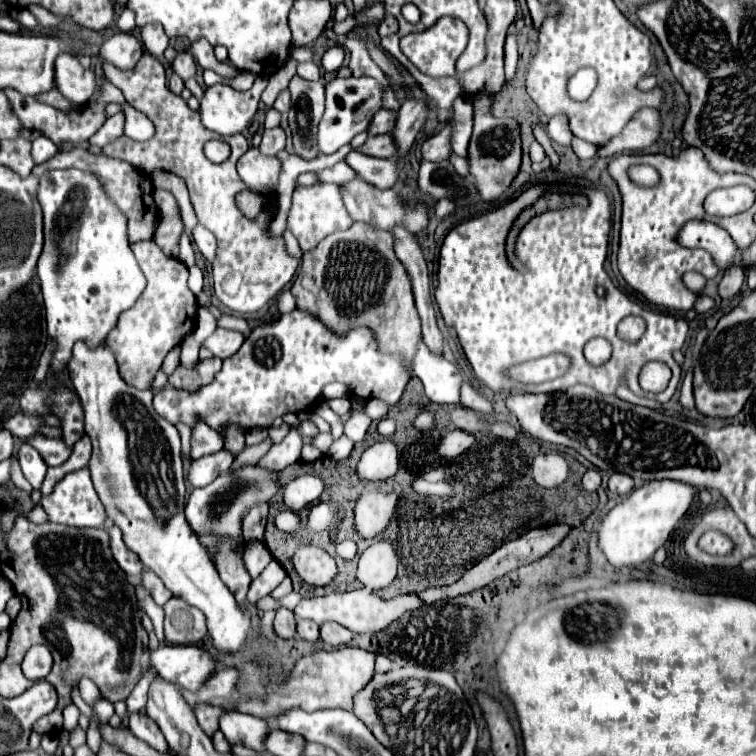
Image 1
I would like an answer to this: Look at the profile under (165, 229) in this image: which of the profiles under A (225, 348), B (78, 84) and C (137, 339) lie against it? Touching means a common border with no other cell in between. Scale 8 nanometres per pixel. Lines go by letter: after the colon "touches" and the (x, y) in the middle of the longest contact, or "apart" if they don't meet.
A: apart
B: apart
C: touches (162, 250)

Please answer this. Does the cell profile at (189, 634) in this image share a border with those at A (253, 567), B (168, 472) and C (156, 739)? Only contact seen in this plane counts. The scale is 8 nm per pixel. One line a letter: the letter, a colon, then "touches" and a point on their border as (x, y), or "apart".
A: apart
B: touches (197, 610)
C: apart

